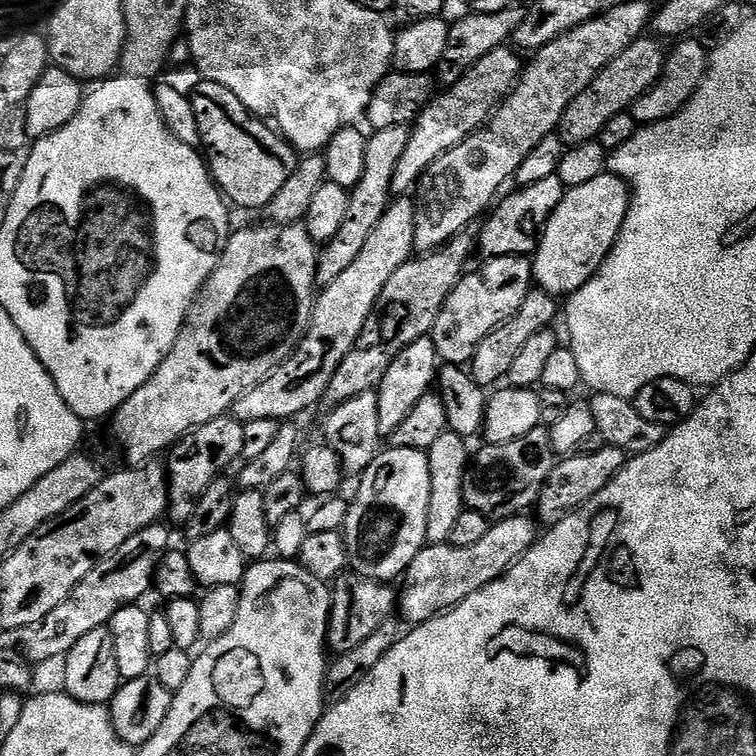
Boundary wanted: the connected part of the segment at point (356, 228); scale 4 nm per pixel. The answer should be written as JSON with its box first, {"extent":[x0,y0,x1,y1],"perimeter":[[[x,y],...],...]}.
{"extent":[316,126,409,289],"perimeter":[[[390,126],[389,128],[375,129],[375,131],[368,136],[366,167],[362,174],[362,182],[358,182],[358,186],[354,186],[350,189],[350,207],[346,209],[346,214],[348,215],[346,222],[342,222],[342,230],[338,230],[338,234],[336,234],[328,244],[323,245],[318,252],[316,283],[321,289],[330,286],[330,282],[334,282],[334,278],[338,278],[338,274],[342,274],[342,270],[346,270],[346,266],[350,266],[350,262],[354,262],[354,258],[358,258],[358,254],[361,252],[362,246],[366,246],[366,241],[370,238],[374,226],[378,226],[378,222],[382,222],[388,205],[391,204],[394,199],[392,195],[394,170],[398,170],[398,162],[401,161],[402,154],[406,151],[408,133],[409,129],[405,126]]]}

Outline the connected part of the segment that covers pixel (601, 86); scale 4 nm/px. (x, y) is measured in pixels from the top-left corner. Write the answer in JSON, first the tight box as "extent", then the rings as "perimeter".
{"extent":[558,34,666,148],"perimeter":[[[645,34],[639,40],[635,40],[622,54],[618,54],[614,62],[607,64],[592,79],[590,86],[586,86],[586,90],[582,90],[582,94],[578,94],[574,102],[566,106],[566,114],[562,114],[558,134],[565,146],[573,148],[582,142],[599,138],[602,126],[606,126],[606,122],[610,122],[614,114],[629,111],[635,100],[642,98],[642,94],[646,94],[655,86],[658,78],[664,73],[666,48],[663,46],[665,47],[659,39]]]}

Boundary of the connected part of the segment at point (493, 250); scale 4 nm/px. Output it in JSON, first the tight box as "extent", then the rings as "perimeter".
{"extent":[478,175,566,257],"perimeter":[[[555,175],[542,178],[542,182],[534,182],[534,186],[517,187],[515,191],[508,197],[505,195],[491,209],[490,215],[483,221],[485,224],[480,236],[478,232],[478,248],[479,251],[481,248],[485,252],[483,254],[485,257],[531,257],[540,244],[540,236],[544,233],[546,222],[550,222],[554,210],[558,210],[558,202],[562,202],[566,189],[563,182]]]}

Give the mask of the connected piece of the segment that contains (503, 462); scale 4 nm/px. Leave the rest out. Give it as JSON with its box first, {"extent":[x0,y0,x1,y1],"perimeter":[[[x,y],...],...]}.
{"extent":[464,426,558,521],"perimeter":[[[541,426],[530,430],[522,438],[514,438],[510,442],[497,444],[485,443],[484,448],[475,449],[471,457],[468,472],[464,475],[464,502],[467,507],[478,510],[489,521],[505,520],[507,516],[519,516],[529,511],[528,507],[535,505],[540,499],[540,492],[544,488],[546,478],[550,478],[553,466],[558,459],[552,450],[552,443],[548,437],[548,428]]]}

